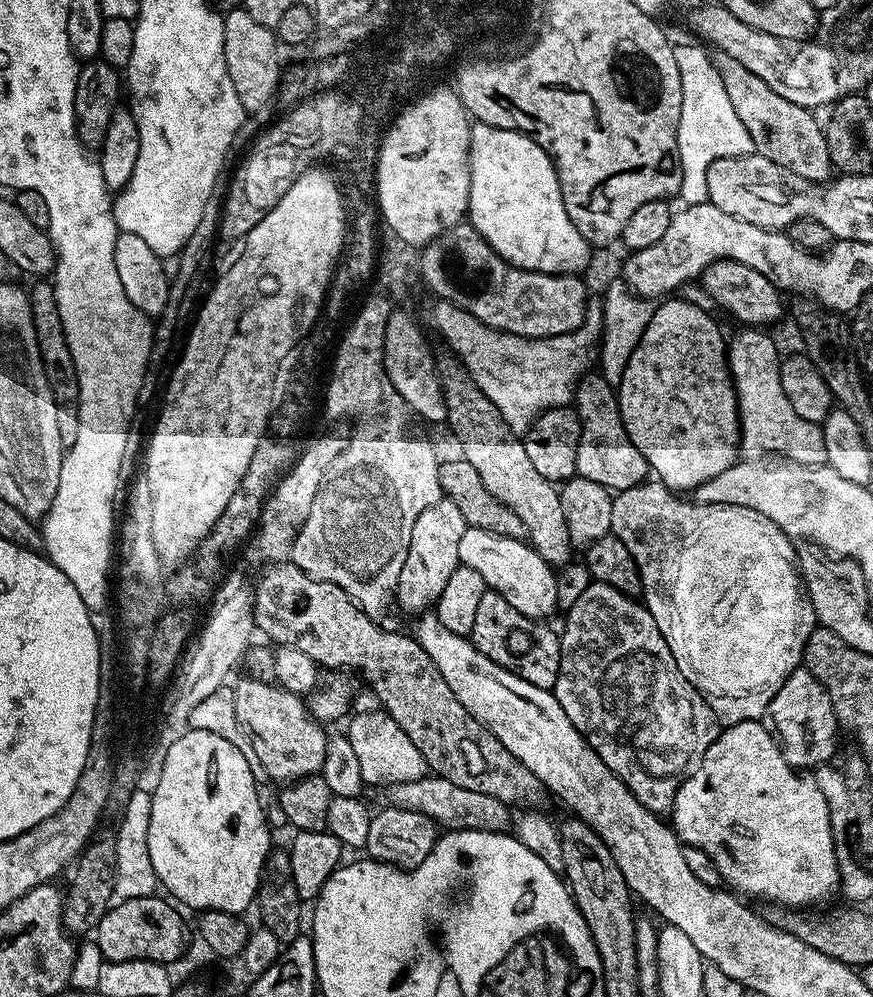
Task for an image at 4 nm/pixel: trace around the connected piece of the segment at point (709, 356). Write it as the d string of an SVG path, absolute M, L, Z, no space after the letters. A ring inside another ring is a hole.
M668 298L655 305L650 322L646 326L638 346L634 346L634 350L626 362L626 370L620 376L618 399L622 422L626 426L626 434L630 434L630 442L634 442L634 446L638 446L638 450L642 450L642 454L646 458L649 469L654 473L655 479L677 493L684 494L691 489L702 486L702 482L710 482L710 478L718 478L718 474L722 474L722 470L730 470L730 466L736 463L742 452L740 407L736 401L736 385L732 383L732 372L728 368L726 336L724 340L719 326L716 325L715 318L706 309L699 308L698 305L691 304L688 300L672 299L676 298Z

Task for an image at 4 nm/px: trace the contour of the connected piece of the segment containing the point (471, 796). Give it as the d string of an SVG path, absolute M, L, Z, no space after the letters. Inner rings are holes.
M429 774L414 782L394 784L387 792L389 805L405 808L411 812L420 812L423 816L431 816L437 825L448 830L477 828L483 832L508 832L511 829L512 812L509 805L491 797L490 794L454 786L454 782L445 780L443 776Z

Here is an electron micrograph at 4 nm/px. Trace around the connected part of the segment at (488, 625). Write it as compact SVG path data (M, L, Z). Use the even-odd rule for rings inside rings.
M485 590L482 602L478 602L470 639L478 650L482 650L482 654L486 654L486 658L498 662L498 666L518 674L518 678L526 678L526 682L534 682L534 686L552 690L560 673L560 637L546 625L544 620L533 620L514 610L502 594Z

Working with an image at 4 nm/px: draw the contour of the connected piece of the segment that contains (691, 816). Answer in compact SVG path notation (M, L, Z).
M760 720L729 724L717 735L716 741L706 750L704 757L696 763L696 769L693 770L692 775L685 776L684 781L680 783L680 788L676 791L676 797L672 803L670 827L676 833L676 837L680 839L681 844L710 854L721 881L729 889L735 890L745 897L761 896L761 901L785 906L812 906L808 904L820 904L823 900L830 899L832 895L837 895L840 886L840 871L836 861L836 843L832 837L830 810L826 806L826 798L822 798L822 790L811 775L801 774L797 769L788 765L783 750L776 743L776 737Z

